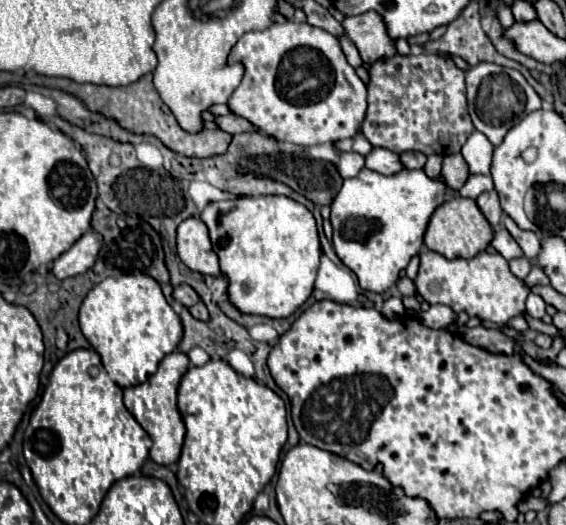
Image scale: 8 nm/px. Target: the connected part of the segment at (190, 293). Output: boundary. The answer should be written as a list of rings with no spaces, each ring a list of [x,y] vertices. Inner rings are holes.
[[[178,286],[176,290],[174,290],[174,298],[178,300],[178,302],[182,302],[186,308],[190,308],[190,306],[194,306],[198,300],[200,300],[200,296],[196,294],[196,290],[194,288],[190,288],[190,286]]]

